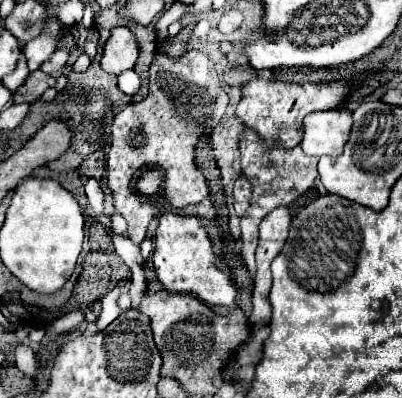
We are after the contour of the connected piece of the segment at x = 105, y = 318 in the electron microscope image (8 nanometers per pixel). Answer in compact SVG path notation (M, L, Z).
M123 280L123 282L119 282L119 286L115 286L107 296L101 298L103 312L101 312L101 316L97 318L97 322L95 322L95 328L97 328L95 332L105 330L115 318L119 318L121 310L119 310L119 306L117 306L117 298L119 298L121 294L127 294L127 292L129 292L129 286L131 286L131 282L129 282L129 280Z

